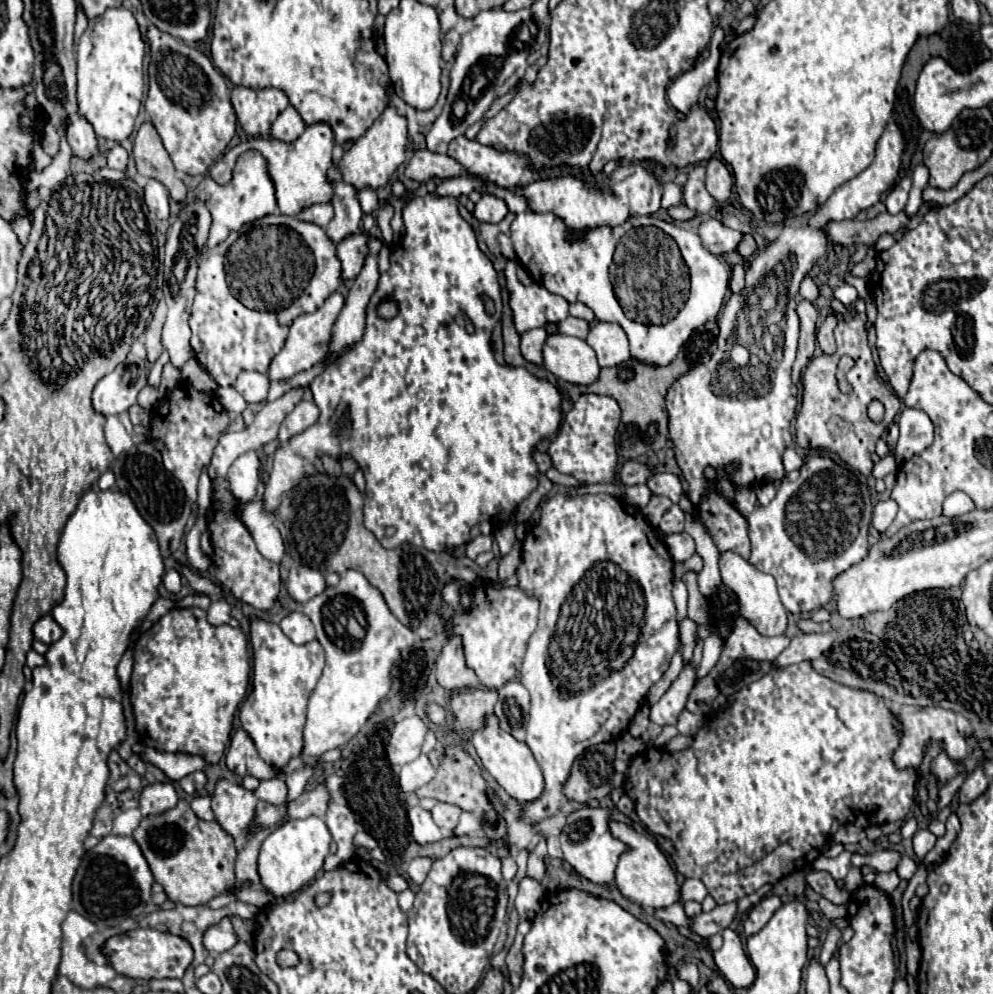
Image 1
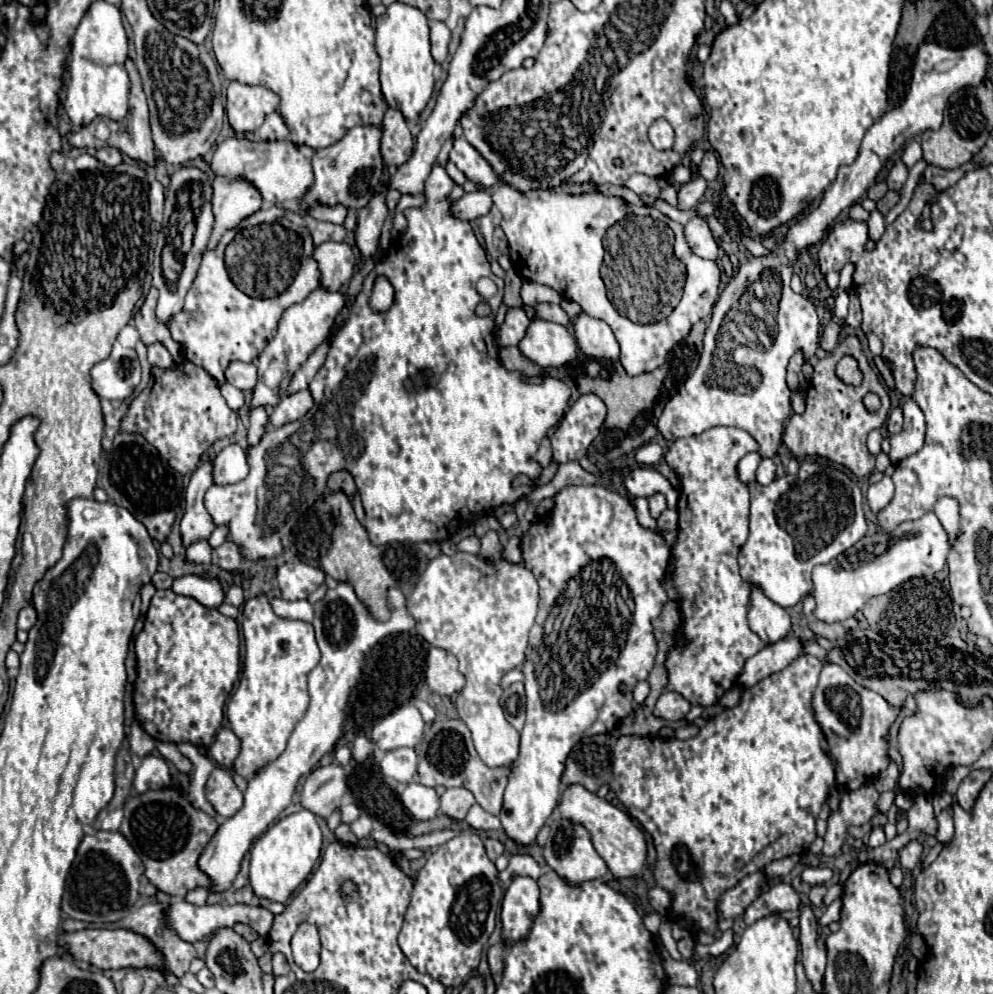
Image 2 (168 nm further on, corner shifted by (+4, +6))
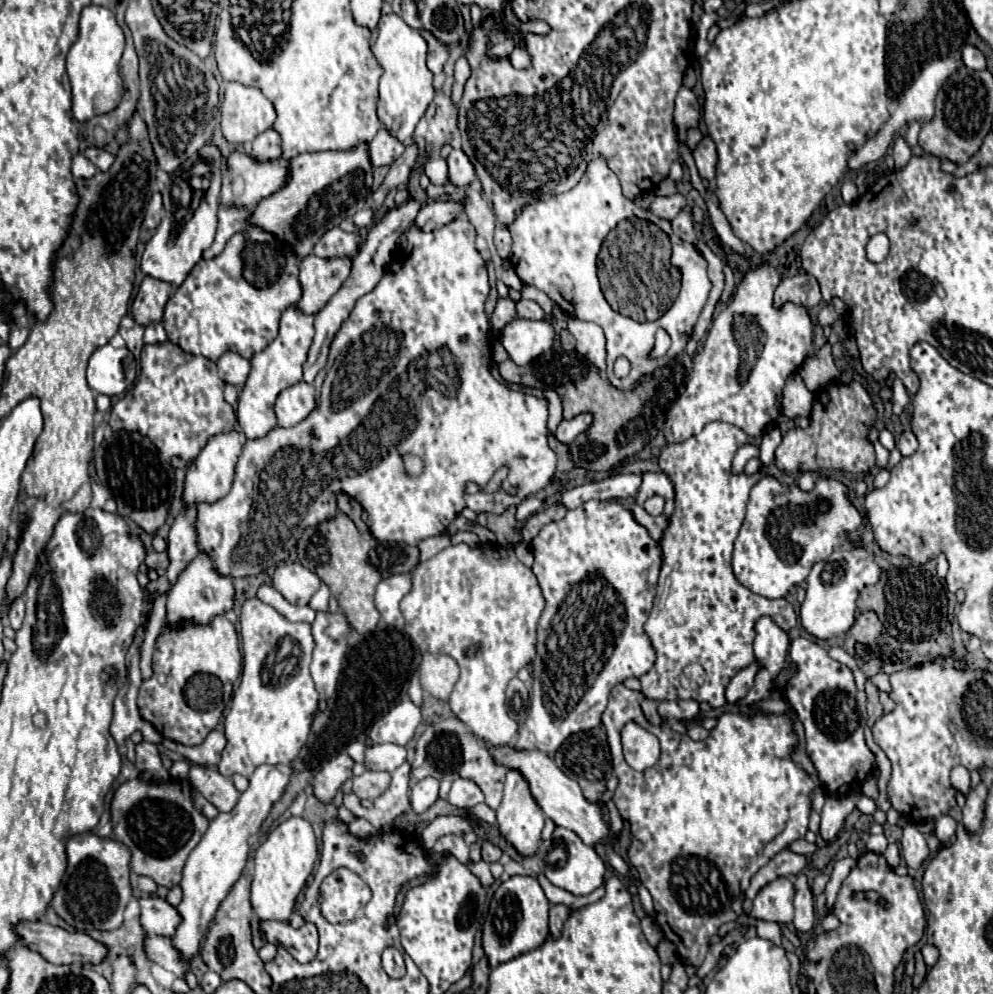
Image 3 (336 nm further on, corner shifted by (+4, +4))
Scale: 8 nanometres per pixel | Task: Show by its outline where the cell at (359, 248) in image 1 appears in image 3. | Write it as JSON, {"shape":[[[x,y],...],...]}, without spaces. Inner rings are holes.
{"shape":[[[307,255],[299,263],[299,281],[303,287],[303,297],[297,303],[305,313],[317,313],[327,301],[341,289],[343,281],[349,277],[351,259],[323,259],[317,255]]]}

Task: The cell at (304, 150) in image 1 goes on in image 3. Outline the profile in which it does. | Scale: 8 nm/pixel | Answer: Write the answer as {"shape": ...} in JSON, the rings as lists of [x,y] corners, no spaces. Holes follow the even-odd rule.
{"shape":[[[233,151],[227,159],[225,171],[223,171],[223,187],[221,187],[221,203],[225,205],[239,205],[255,209],[261,199],[271,197],[281,187],[285,187],[289,181],[289,167],[281,161],[257,161],[255,157]]]}

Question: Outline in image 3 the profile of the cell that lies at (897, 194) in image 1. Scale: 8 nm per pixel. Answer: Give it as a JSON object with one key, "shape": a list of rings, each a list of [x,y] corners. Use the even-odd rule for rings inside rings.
{"shape":[[[897,137],[897,139],[895,139],[891,153],[893,153],[893,159],[895,159],[895,169],[897,169],[897,171],[901,171],[901,169],[909,163],[909,159],[911,159],[911,155],[913,155],[903,137]]]}

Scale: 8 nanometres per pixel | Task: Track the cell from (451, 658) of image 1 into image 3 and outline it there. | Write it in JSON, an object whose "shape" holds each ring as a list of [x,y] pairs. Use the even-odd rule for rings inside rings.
{"shape":[[[425,653],[419,665],[419,677],[423,691],[435,699],[447,701],[459,679],[459,667],[457,661],[449,655]]]}

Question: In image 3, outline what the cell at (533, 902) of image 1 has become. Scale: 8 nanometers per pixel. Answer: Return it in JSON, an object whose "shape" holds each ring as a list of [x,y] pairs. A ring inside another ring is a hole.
{"shape":[[[511,877],[509,881],[501,883],[489,905],[487,925],[483,925],[483,949],[489,965],[497,967],[499,963],[537,949],[549,933],[547,913],[549,901],[535,877]]]}

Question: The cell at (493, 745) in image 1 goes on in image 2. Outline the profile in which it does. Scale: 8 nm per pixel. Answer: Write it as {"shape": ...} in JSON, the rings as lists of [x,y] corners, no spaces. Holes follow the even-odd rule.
{"shape":[[[457,551],[455,555],[439,555],[435,557],[425,573],[419,577],[415,589],[407,597],[407,611],[413,615],[417,623],[417,633],[431,645],[453,653],[459,659],[459,671],[465,677],[465,687],[457,693],[455,709],[459,719],[467,723],[473,733],[473,743],[479,757],[489,767],[507,767],[515,761],[519,753],[519,733],[517,729],[505,719],[503,707],[499,697],[503,693],[499,681],[503,675],[517,665],[525,663],[525,649],[527,649],[527,635],[535,623],[537,615],[537,579],[523,563],[509,563],[505,559],[499,561],[485,561],[479,555]]]}

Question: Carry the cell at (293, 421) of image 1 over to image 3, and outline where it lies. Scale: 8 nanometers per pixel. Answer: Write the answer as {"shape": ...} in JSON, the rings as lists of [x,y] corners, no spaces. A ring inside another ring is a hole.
{"shape":[[[301,381],[293,387],[281,391],[275,403],[275,415],[279,427],[293,427],[303,421],[315,409],[315,389],[313,385]]]}

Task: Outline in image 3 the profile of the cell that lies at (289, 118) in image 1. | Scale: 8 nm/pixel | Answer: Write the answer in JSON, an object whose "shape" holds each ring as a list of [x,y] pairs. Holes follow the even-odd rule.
{"shape":[[[267,129],[253,141],[253,153],[255,159],[281,159],[281,135],[275,129]]]}

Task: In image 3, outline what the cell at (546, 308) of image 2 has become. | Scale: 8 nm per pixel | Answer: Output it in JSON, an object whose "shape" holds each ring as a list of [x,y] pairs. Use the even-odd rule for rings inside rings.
{"shape":[[[521,299],[517,303],[517,311],[519,311],[519,317],[523,317],[523,319],[547,319],[545,311],[535,301]]]}

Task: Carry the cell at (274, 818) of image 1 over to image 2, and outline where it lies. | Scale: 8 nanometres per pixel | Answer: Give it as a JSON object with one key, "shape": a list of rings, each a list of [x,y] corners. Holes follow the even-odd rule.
{"shape":[[[339,583],[335,589],[329,589],[321,601],[315,603],[313,627],[315,627],[317,643],[321,649],[321,661],[309,673],[309,695],[311,695],[309,709],[307,709],[305,717],[297,723],[295,731],[291,733],[287,749],[275,761],[271,761],[269,765],[259,769],[255,773],[255,777],[249,781],[243,807],[233,817],[223,819],[217,833],[211,837],[209,845],[205,845],[205,849],[197,861],[197,867],[201,869],[201,873],[205,873],[209,877],[211,893],[223,893],[233,885],[233,881],[241,869],[241,861],[243,861],[245,853],[249,851],[251,843],[259,835],[263,835],[267,831],[267,827],[279,817],[279,813],[291,803],[299,777],[311,773],[311,769],[319,763],[319,759],[325,753],[333,751],[333,745],[337,743],[337,739],[343,733],[347,703],[365,669],[365,653],[371,651],[371,647],[375,643],[379,643],[383,637],[387,637],[391,633],[409,631],[415,627],[413,617],[405,609],[405,597],[401,591],[391,591],[387,595],[387,601],[389,601],[391,617],[385,623],[375,621],[367,613],[365,605],[361,601],[357,601],[357,595],[349,583]],[[345,605],[347,605],[347,611],[351,613],[351,625],[343,617]]]}

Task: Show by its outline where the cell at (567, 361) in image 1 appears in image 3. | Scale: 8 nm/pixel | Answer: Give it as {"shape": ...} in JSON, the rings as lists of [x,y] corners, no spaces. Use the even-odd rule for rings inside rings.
{"shape":[[[515,319],[501,333],[501,343],[517,365],[529,365],[553,347],[555,329],[549,321]]]}

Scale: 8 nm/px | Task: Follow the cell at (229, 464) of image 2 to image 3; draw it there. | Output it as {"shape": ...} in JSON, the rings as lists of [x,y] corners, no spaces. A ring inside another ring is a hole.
{"shape":[[[231,431],[225,435],[215,435],[213,439],[209,439],[205,449],[195,459],[193,467],[189,467],[189,471],[187,471],[183,503],[201,503],[201,501],[213,503],[213,499],[225,497],[235,479],[235,467],[239,461],[239,453],[241,453],[241,441],[239,441],[237,431]]]}

